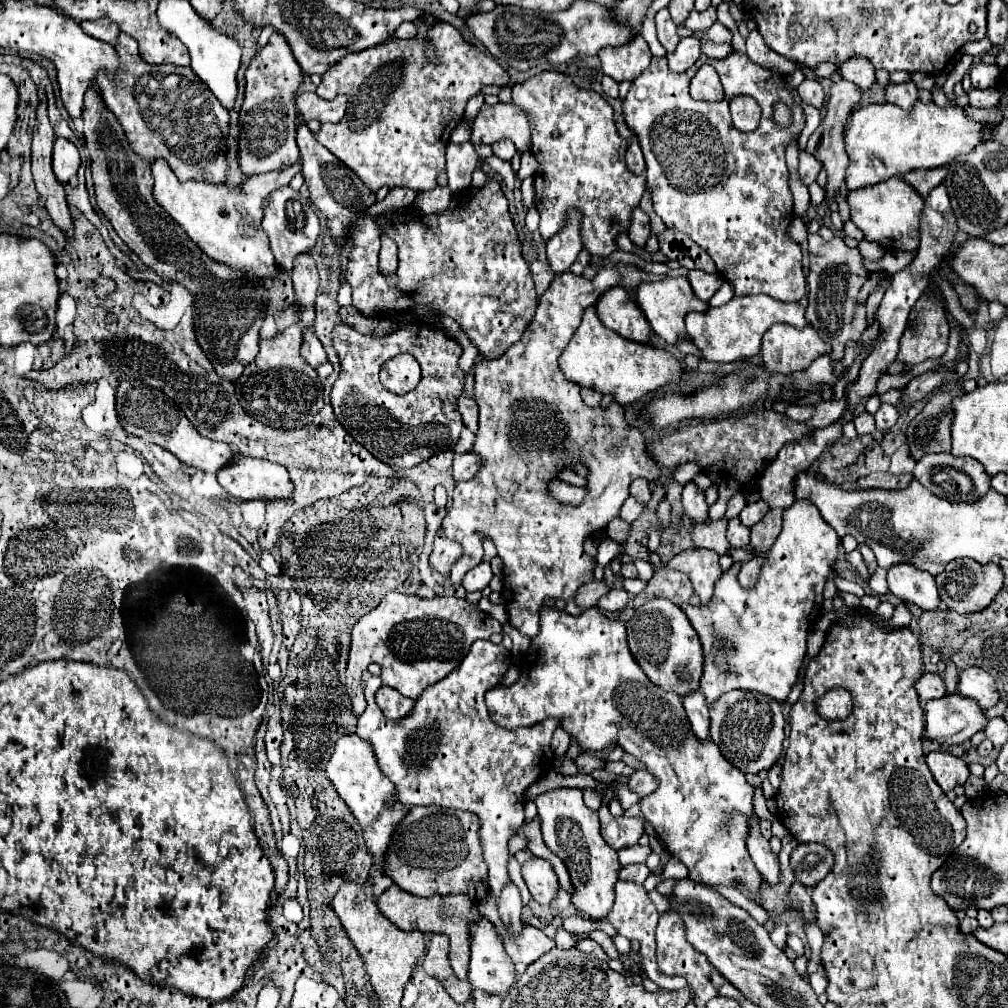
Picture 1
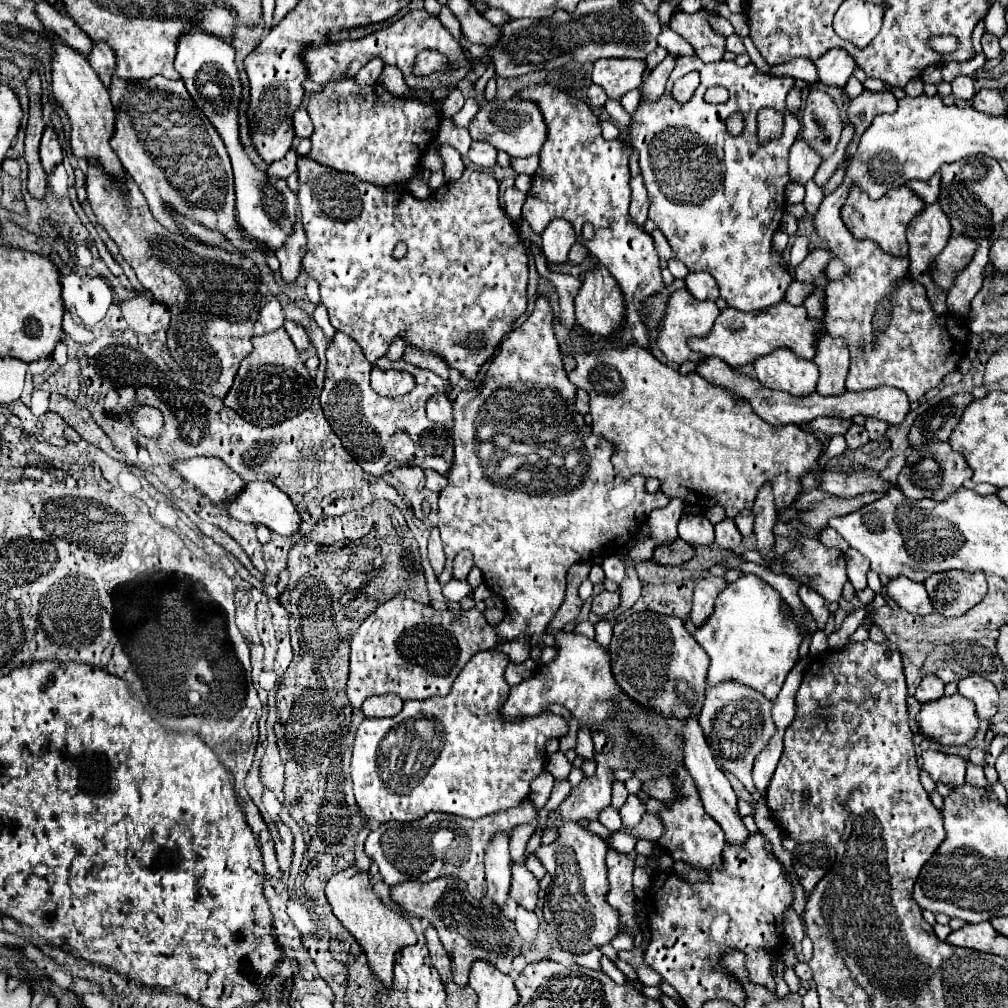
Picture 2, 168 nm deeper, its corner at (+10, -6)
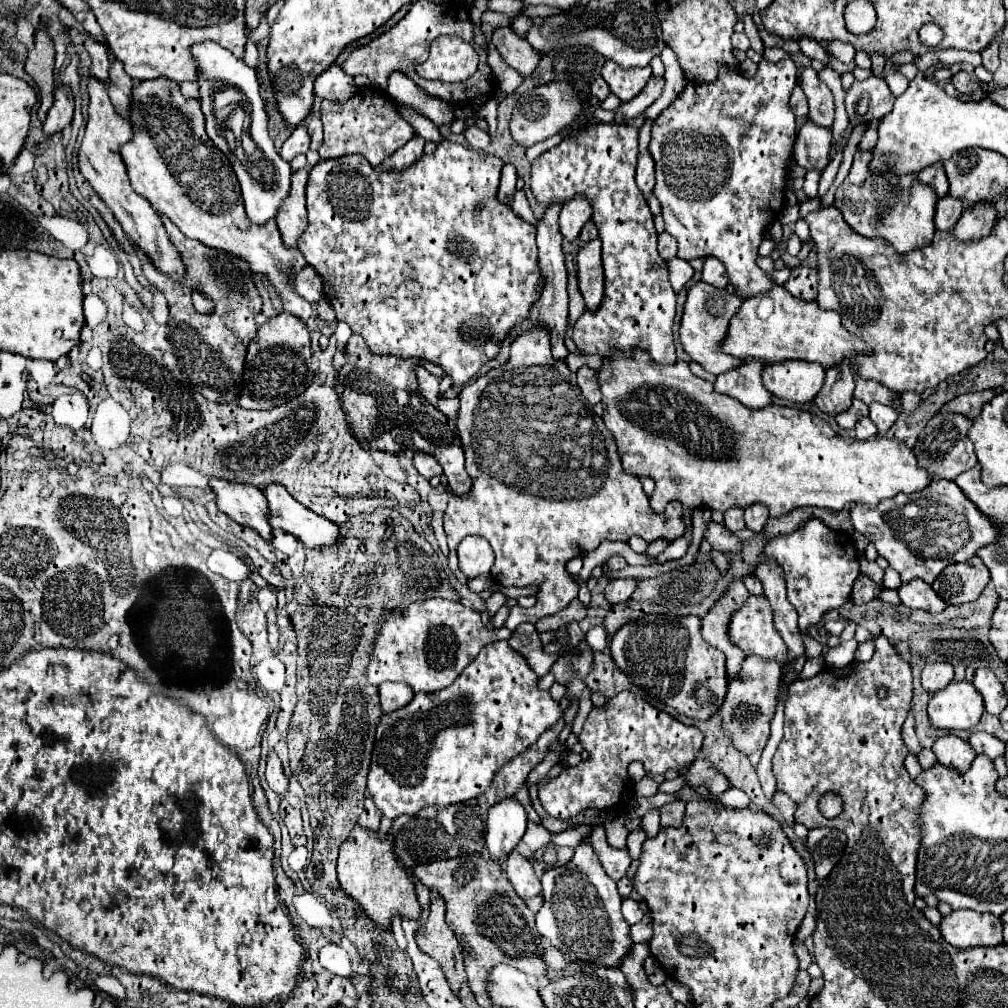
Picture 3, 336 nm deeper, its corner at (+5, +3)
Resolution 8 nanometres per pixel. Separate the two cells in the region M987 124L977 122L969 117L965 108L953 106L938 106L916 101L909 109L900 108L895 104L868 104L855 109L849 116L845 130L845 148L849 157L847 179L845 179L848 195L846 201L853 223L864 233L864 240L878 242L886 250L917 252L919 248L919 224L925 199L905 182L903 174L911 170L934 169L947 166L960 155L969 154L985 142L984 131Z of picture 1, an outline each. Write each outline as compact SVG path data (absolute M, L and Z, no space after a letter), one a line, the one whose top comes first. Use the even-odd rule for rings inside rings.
M918 100L909 109L889 103L871 103L859 109L856 108L849 116L845 130L845 148L849 157L847 179L845 179L846 188L848 191L860 190L893 177L902 177L911 170L947 166L960 155L969 154L976 146L983 144L986 127L987 124L969 117L965 108L953 106L950 103L942 107L935 104L934 101L925 104Z
M901 177L860 190L848 191L846 196L850 218L864 233L864 240L878 242L886 250L917 252L919 248L919 224L925 199Z

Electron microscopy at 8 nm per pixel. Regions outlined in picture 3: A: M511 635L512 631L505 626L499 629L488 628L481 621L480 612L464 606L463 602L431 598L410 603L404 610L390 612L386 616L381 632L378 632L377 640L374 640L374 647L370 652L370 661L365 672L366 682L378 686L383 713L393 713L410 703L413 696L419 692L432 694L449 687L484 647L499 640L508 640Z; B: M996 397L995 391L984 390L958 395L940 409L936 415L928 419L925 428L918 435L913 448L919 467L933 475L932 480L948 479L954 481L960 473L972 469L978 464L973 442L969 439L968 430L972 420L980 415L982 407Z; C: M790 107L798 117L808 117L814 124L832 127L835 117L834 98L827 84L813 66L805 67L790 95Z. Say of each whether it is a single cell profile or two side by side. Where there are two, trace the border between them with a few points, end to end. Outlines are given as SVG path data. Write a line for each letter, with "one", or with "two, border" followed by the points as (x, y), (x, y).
A: two, border (377, 685), (385, 681), (401, 681), (415, 694)
B: two, border (940, 412), (959, 413), (972, 419)
C: two, border (798, 84), (806, 98), (808, 116)

